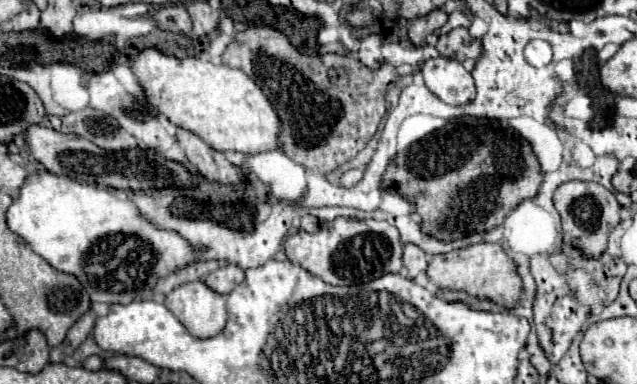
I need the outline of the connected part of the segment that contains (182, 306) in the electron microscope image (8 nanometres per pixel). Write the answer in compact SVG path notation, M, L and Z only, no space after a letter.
M188 281L178 285L166 295L166 307L178 317L178 321L194 337L212 337L218 335L226 325L226 299L224 295L208 289L204 281Z

